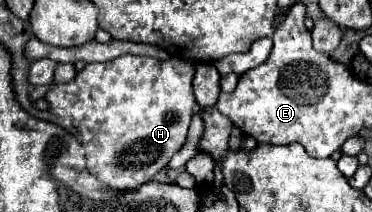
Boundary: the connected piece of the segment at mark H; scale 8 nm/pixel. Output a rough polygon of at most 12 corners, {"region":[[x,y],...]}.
{"region":[[122,55],[54,85],[88,171],[136,189],[186,141],[194,65]]}

